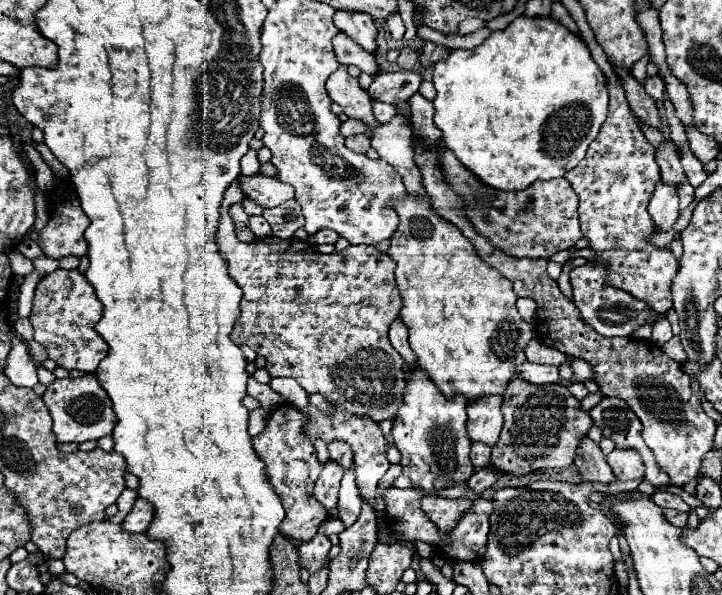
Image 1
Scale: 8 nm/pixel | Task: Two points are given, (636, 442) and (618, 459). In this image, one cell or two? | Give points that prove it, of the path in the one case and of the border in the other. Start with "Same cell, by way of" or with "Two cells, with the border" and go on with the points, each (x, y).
Two cells, with the border (615, 449), (633, 449), (635, 452), (637, 452), (637, 454), (641, 455), (641, 458), (644, 460), (644, 465), (646, 466), (644, 479)

